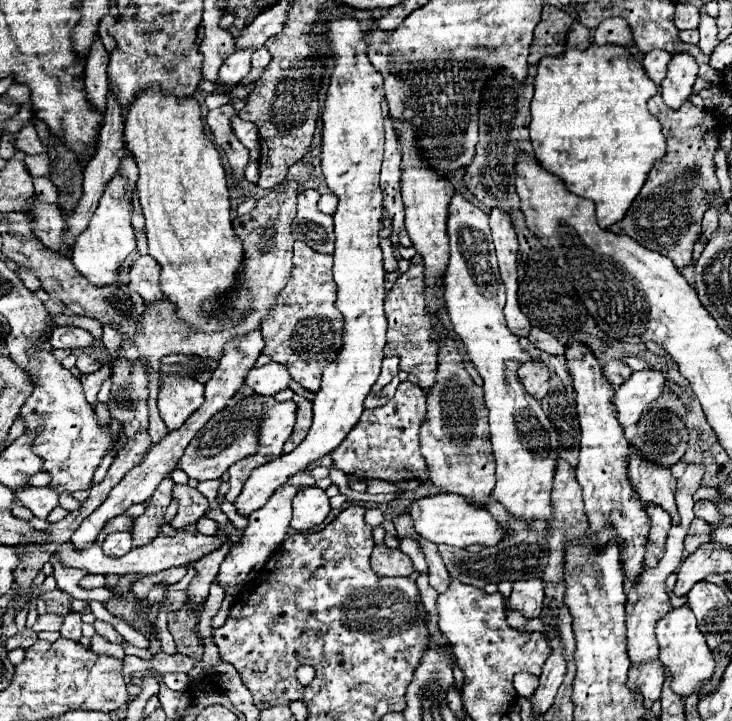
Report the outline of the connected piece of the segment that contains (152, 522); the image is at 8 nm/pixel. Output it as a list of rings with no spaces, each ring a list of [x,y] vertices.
[[[164,478],[160,482],[160,486],[156,488],[156,492],[152,494],[152,498],[148,500],[146,512],[136,518],[134,530],[132,530],[132,546],[134,548],[150,544],[160,534],[160,528],[166,524],[164,514],[172,500],[172,488],[174,488],[174,482],[170,478]]]

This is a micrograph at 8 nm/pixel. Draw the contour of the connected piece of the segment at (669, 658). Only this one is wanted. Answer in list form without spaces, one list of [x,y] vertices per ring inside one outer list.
[[[686,606],[682,608],[674,608],[672,612],[668,612],[656,626],[656,638],[658,638],[658,646],[660,646],[660,664],[666,670],[666,674],[672,674],[672,690],[686,698],[690,694],[700,694],[700,690],[712,680],[714,674],[714,658],[710,648],[706,646],[704,634],[696,628],[696,618],[694,612]]]

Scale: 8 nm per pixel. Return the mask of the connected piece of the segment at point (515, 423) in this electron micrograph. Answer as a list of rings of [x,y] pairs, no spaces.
[[[454,194],[448,208],[447,233],[450,256],[448,270],[444,276],[444,300],[446,300],[452,328],[462,338],[472,364],[476,366],[478,374],[484,380],[484,386],[482,386],[484,402],[486,402],[486,408],[490,410],[490,436],[492,436],[492,446],[496,456],[496,488],[492,496],[498,502],[502,502],[506,510],[516,518],[548,520],[552,512],[550,490],[552,490],[554,466],[558,460],[558,438],[556,438],[556,432],[552,432],[550,420],[540,408],[540,401],[526,392],[517,374],[519,367],[532,358],[528,352],[524,352],[524,348],[520,348],[518,336],[510,332],[510,328],[506,326],[505,316],[502,314],[506,296],[504,296],[504,284],[498,272],[496,254],[492,248],[488,214],[484,214],[472,202],[464,200],[462,194]]]

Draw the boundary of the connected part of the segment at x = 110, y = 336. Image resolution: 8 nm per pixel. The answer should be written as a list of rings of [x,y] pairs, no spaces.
[[[106,324],[106,326],[104,326],[102,342],[104,342],[104,346],[106,346],[108,354],[110,354],[110,352],[114,352],[114,348],[122,344],[122,336],[120,336],[120,332],[118,332],[118,328],[116,328],[114,324]]]

